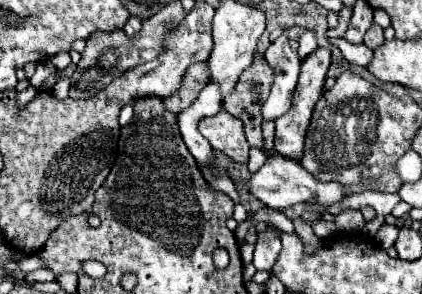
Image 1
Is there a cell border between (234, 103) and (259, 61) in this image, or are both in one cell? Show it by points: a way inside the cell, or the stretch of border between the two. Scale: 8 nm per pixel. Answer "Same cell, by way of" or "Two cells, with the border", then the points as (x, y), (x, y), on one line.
Same cell, by way of (249, 84)

